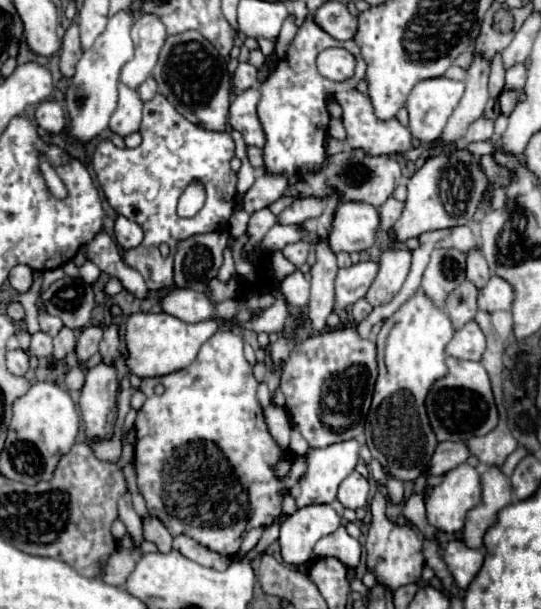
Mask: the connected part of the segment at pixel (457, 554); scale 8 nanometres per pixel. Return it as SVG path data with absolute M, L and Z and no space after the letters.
M449 541L449 545L443 549L443 559L447 567L451 569L455 583L461 589L467 589L467 585L473 581L475 573L483 565L483 551L481 549L471 549L463 541Z

